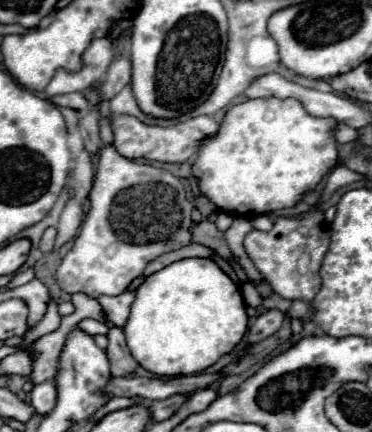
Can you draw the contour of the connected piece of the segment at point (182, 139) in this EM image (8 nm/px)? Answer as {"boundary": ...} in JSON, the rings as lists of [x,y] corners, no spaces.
{"boundary":[[[120,114],[112,118],[112,132],[114,132],[114,148],[130,160],[146,158],[146,160],[158,160],[158,162],[186,162],[192,158],[200,144],[218,132],[218,122],[214,122],[210,116],[196,116],[186,122],[178,122],[174,126],[152,126],[144,124],[138,118],[130,114]]]}

